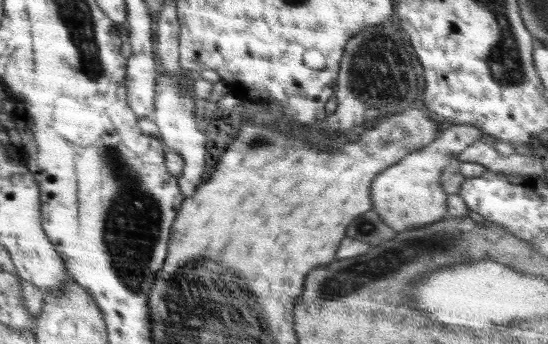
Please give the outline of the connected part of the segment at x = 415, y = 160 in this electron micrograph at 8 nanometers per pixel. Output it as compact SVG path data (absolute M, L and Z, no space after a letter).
M454 124L440 132L439 136L425 148L408 154L400 159L401 162L383 170L383 174L379 174L373 180L373 190L371 190L373 211L379 214L381 220L397 233L446 218L448 194L443 191L439 183L441 172L445 166L456 160L467 146L482 136L483 131L477 125Z

